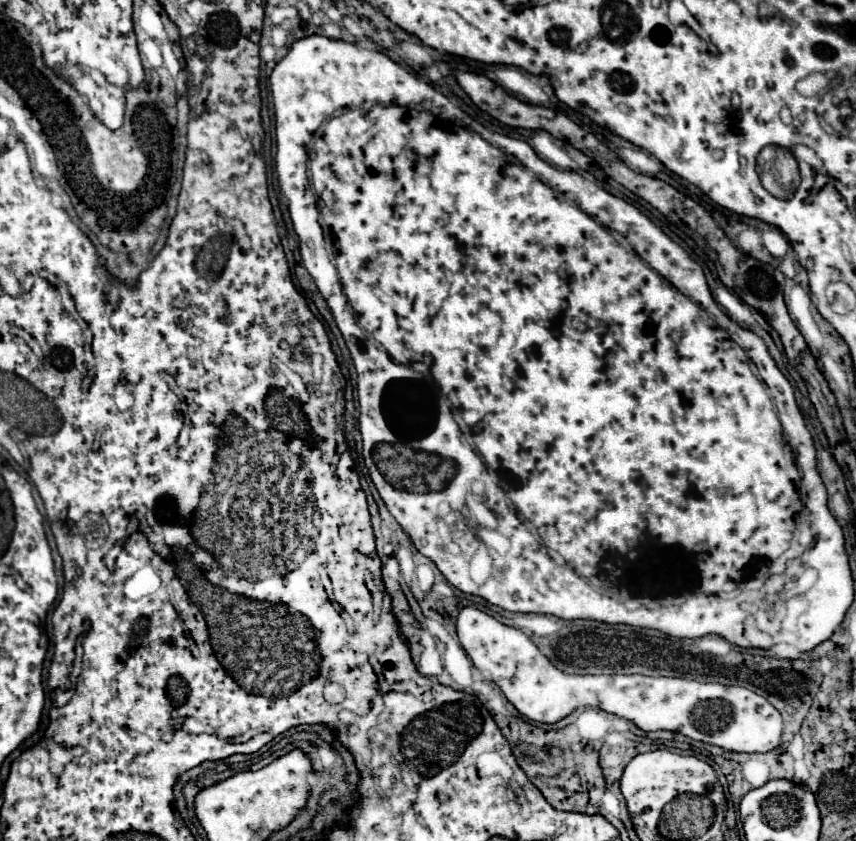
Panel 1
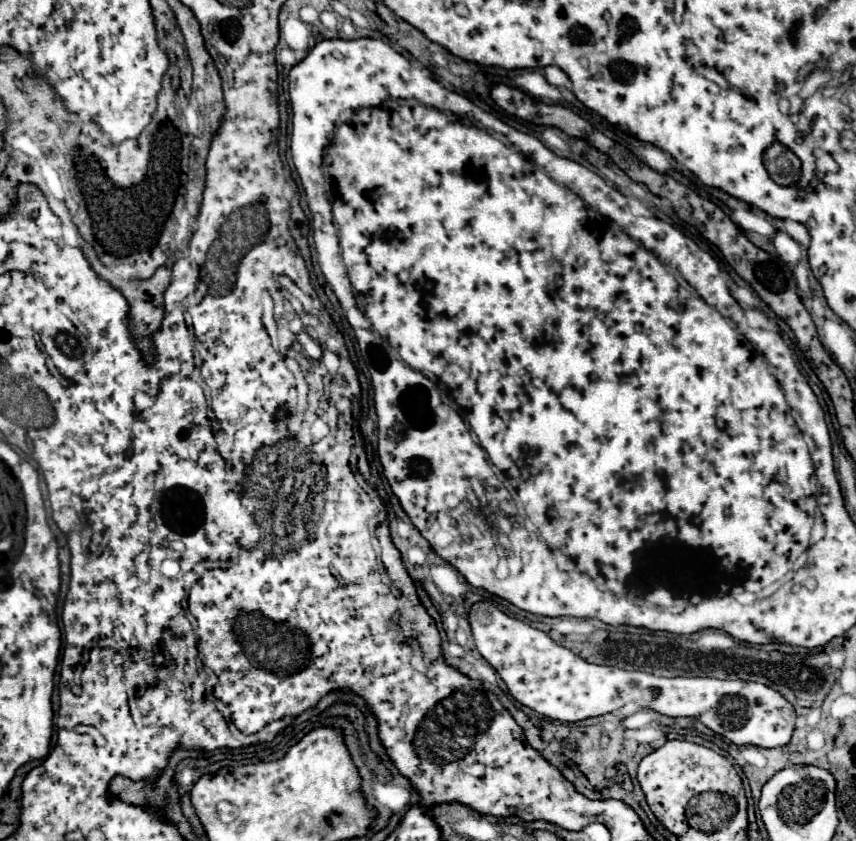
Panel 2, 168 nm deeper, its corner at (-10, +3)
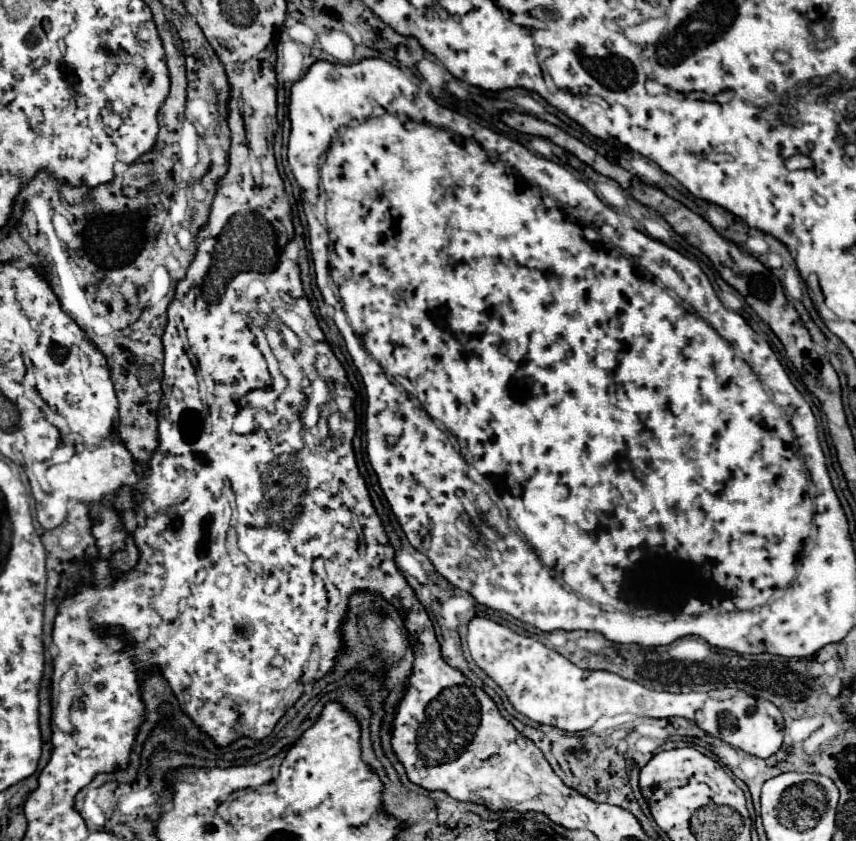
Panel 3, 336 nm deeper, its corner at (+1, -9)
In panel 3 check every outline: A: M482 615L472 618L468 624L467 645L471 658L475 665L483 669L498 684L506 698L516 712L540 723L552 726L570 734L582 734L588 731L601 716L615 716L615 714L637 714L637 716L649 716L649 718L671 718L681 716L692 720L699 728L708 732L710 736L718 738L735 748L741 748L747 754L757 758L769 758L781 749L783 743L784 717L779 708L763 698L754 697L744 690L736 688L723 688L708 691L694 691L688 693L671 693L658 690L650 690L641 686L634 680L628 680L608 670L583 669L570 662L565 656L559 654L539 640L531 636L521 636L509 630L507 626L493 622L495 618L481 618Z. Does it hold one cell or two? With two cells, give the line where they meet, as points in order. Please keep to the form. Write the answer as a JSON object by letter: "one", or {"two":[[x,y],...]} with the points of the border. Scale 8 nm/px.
{"A":"one"}

